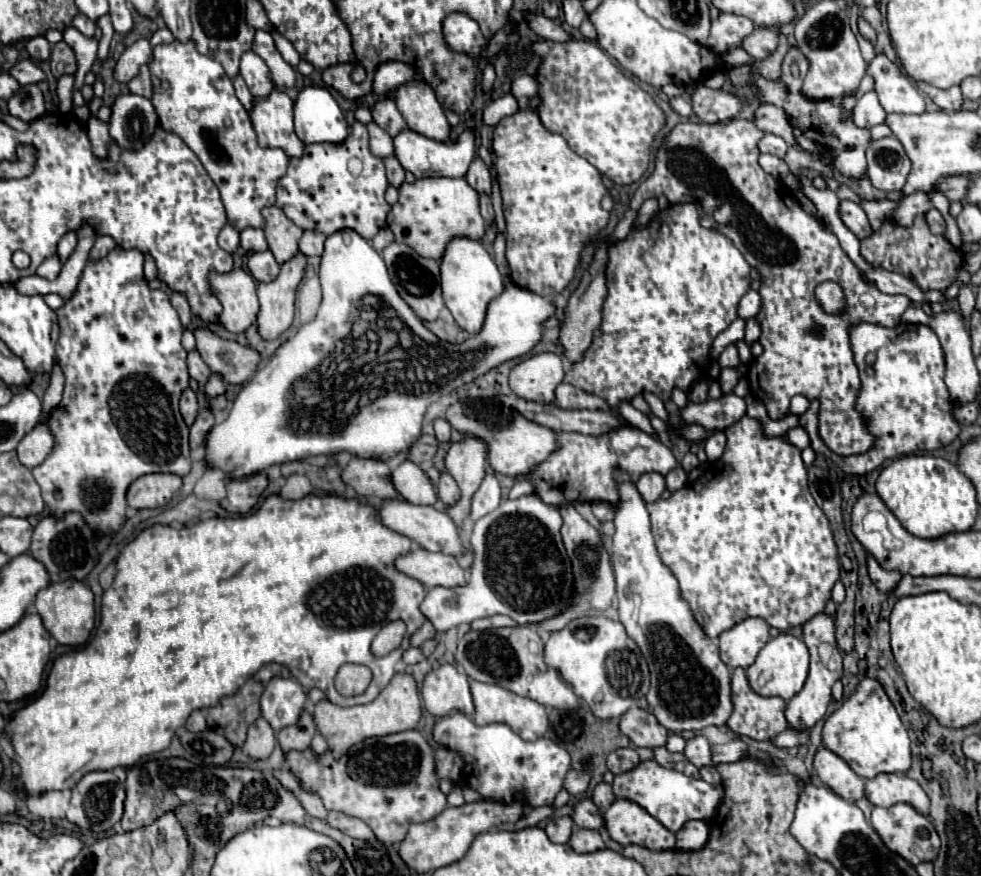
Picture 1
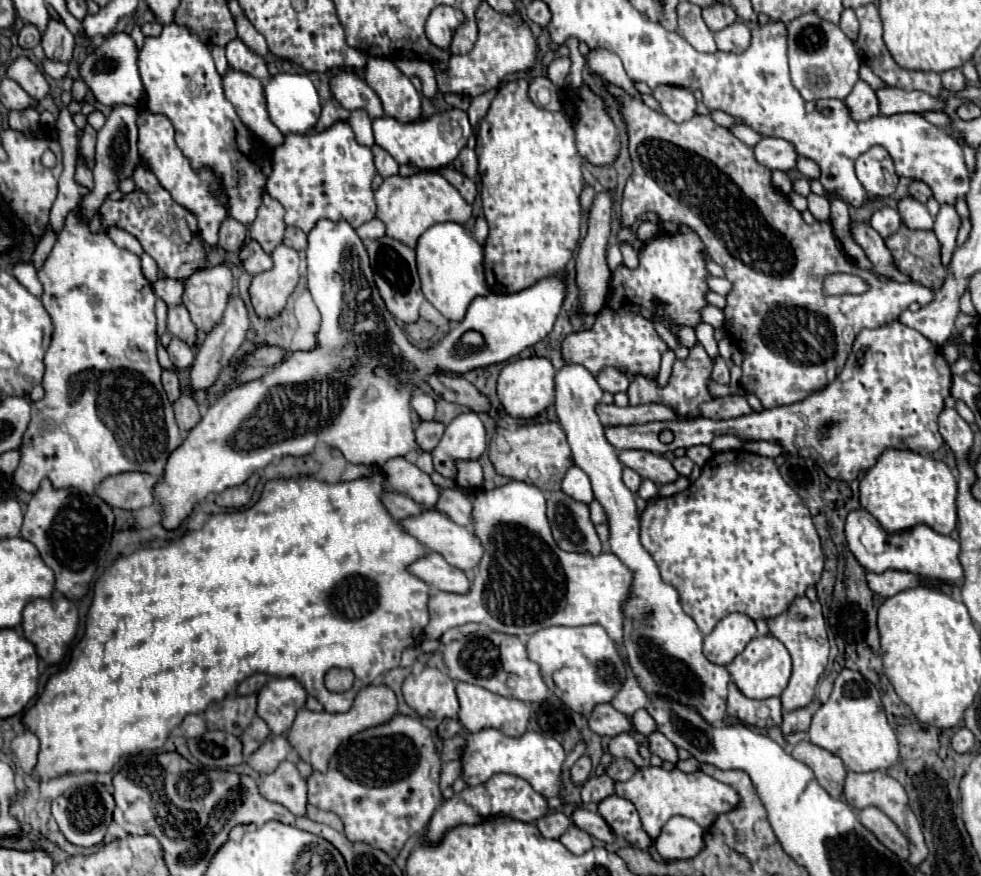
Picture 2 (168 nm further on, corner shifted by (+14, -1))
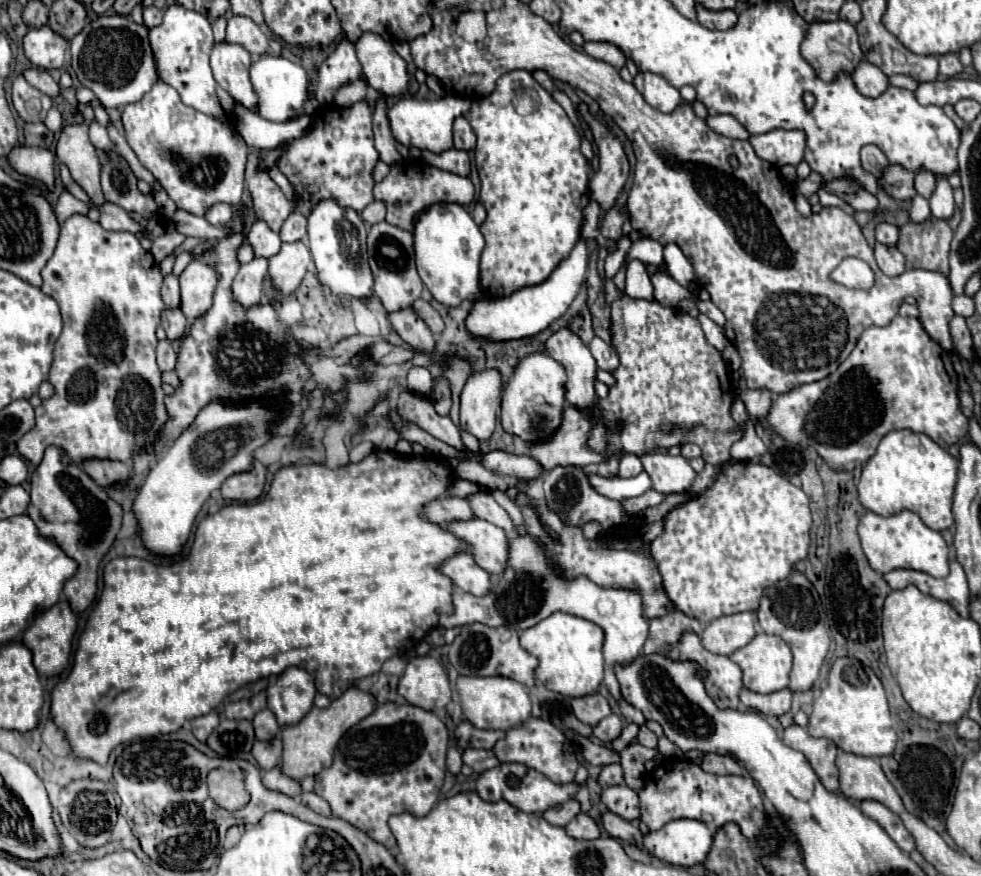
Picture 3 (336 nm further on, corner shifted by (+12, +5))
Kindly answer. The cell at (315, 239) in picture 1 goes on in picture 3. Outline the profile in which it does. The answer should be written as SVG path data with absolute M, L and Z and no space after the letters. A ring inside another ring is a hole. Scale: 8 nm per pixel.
M292 212L280 230L280 240L282 242L296 242L306 236L306 218L300 212Z

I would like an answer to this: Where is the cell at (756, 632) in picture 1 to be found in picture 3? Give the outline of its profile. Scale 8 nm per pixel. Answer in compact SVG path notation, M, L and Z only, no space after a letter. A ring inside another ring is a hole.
M738 612L712 620L702 632L702 646L714 654L730 656L756 636L754 612Z

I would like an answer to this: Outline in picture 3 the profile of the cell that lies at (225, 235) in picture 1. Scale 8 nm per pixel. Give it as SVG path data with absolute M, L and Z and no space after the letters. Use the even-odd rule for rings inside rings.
M162 80L140 102L122 110L122 124L140 164L156 176L178 208L204 216L216 202L240 204L248 146L230 124L184 106L178 92Z

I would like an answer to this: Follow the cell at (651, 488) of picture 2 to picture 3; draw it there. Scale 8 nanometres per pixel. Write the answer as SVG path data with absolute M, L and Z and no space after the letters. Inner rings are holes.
M640 472L634 478L618 478L618 476L616 478L600 478L598 474L588 474L588 478L590 478L590 484L602 496L608 496L614 500L634 498L634 496L640 496L652 488L650 476L646 472Z

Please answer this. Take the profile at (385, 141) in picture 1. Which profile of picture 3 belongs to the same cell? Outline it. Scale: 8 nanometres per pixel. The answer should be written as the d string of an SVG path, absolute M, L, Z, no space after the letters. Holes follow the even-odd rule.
M352 80L350 84L342 84L342 88L338 88L338 92L334 92L334 102L338 106L352 106L358 100L366 98L366 90L368 90L368 82L366 80Z

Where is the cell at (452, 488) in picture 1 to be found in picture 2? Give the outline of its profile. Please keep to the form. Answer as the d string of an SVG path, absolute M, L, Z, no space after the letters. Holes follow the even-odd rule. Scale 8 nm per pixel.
M440 488L440 502L436 502L436 510L444 516L452 518L458 526L470 526L470 498L464 496L456 488Z

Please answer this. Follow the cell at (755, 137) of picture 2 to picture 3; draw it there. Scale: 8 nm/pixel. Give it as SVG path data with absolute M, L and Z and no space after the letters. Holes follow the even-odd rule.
M716 114L716 116L708 116L706 124L710 124L710 128L714 128L714 132L728 136L728 138L738 138L738 140L748 140L748 132L744 130L744 126L734 120L728 114Z

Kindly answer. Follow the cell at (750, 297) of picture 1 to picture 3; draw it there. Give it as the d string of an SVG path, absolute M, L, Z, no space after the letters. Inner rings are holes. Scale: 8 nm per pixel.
M668 244L664 248L664 260L666 260L666 270L668 274L684 288L690 288L694 286L694 272L692 272L692 266L690 262L684 258L682 250L676 246L676 244Z

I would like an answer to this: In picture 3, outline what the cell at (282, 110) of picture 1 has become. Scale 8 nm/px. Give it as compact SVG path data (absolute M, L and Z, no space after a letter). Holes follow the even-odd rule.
M216 42L210 54L210 66L216 82L242 106L256 108L258 98L248 78L248 68L252 64L250 54L240 44Z

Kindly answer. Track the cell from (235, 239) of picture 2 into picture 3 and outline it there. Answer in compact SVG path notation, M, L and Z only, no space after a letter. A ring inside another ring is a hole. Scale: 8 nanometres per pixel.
M214 204L206 216L204 216L208 222L212 222L214 226L224 226L230 218L232 218L232 206L230 204Z

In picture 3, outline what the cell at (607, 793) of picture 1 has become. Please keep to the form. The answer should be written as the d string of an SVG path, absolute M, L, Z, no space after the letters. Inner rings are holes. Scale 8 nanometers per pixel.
M610 764L610 766L604 766L600 776L598 776L600 784L604 786L612 786L612 784L624 784L624 772L622 772L622 766L620 764Z

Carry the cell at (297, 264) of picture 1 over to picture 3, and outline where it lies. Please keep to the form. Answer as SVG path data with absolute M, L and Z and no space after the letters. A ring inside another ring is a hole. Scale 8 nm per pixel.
M302 240L282 244L280 252L270 258L268 268L274 286L280 288L284 294L292 294L306 276L310 262L312 262L310 250Z

